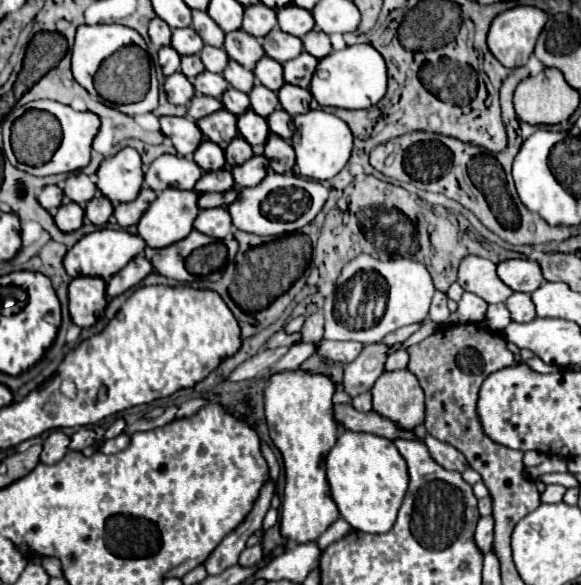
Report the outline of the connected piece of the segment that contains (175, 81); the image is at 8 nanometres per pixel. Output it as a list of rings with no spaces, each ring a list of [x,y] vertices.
[[[180,71],[166,77],[164,91],[168,95],[168,101],[174,103],[174,105],[188,105],[192,101],[192,97],[194,97],[192,83]]]

